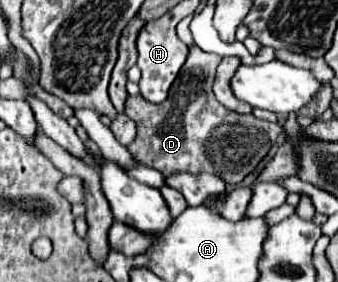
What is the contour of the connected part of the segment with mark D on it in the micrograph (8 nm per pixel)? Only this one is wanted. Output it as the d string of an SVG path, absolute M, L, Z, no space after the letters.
M192 46L188 60L164 102L152 104L142 96L130 96L126 100L124 112L138 126L136 140L128 146L136 160L160 170L164 176L178 172L216 174L228 186L238 186L260 164L284 130L282 126L258 120L252 114L242 116L226 110L216 100L212 82L220 60L220 56L206 54L198 46Z

